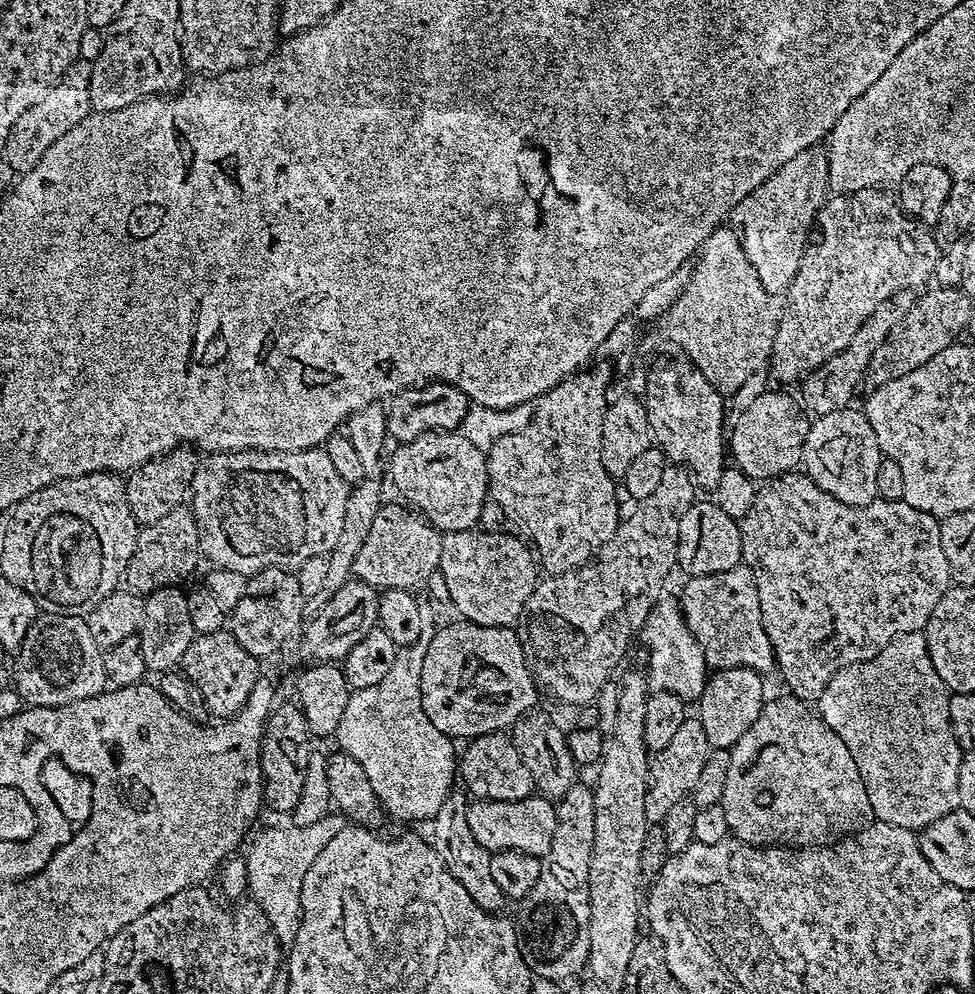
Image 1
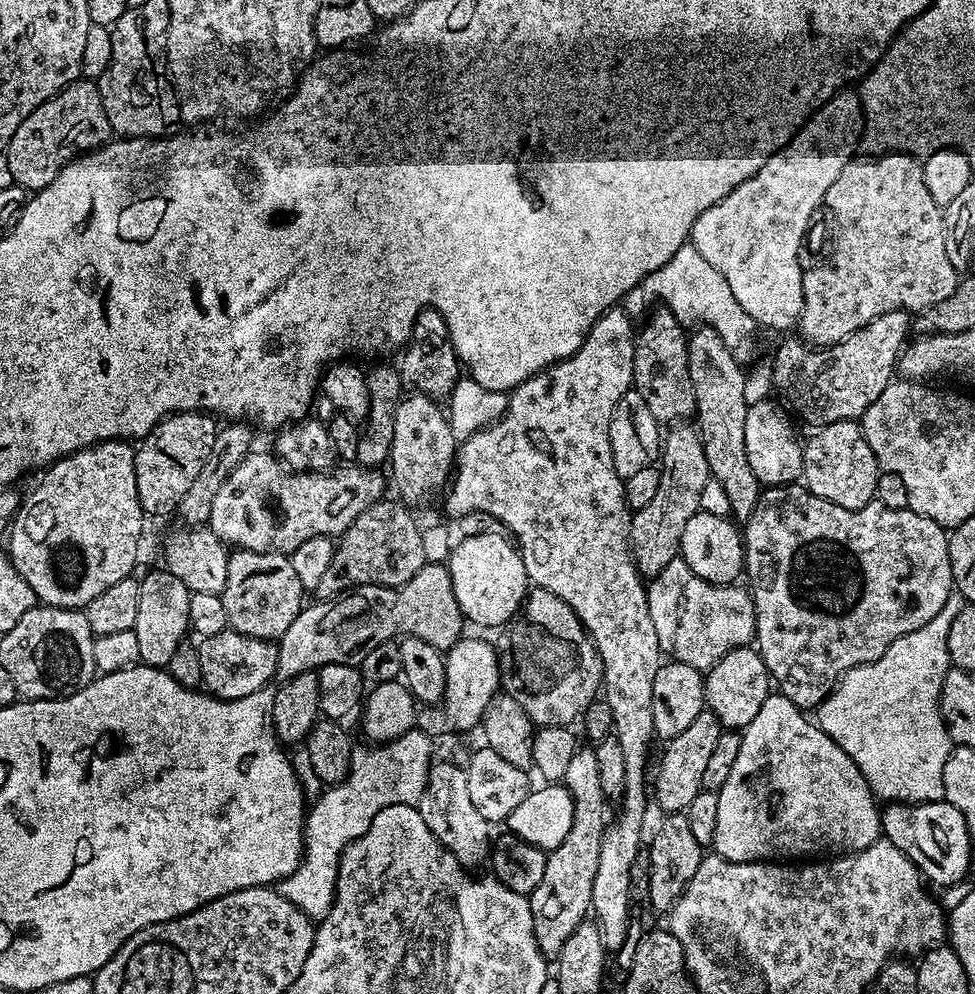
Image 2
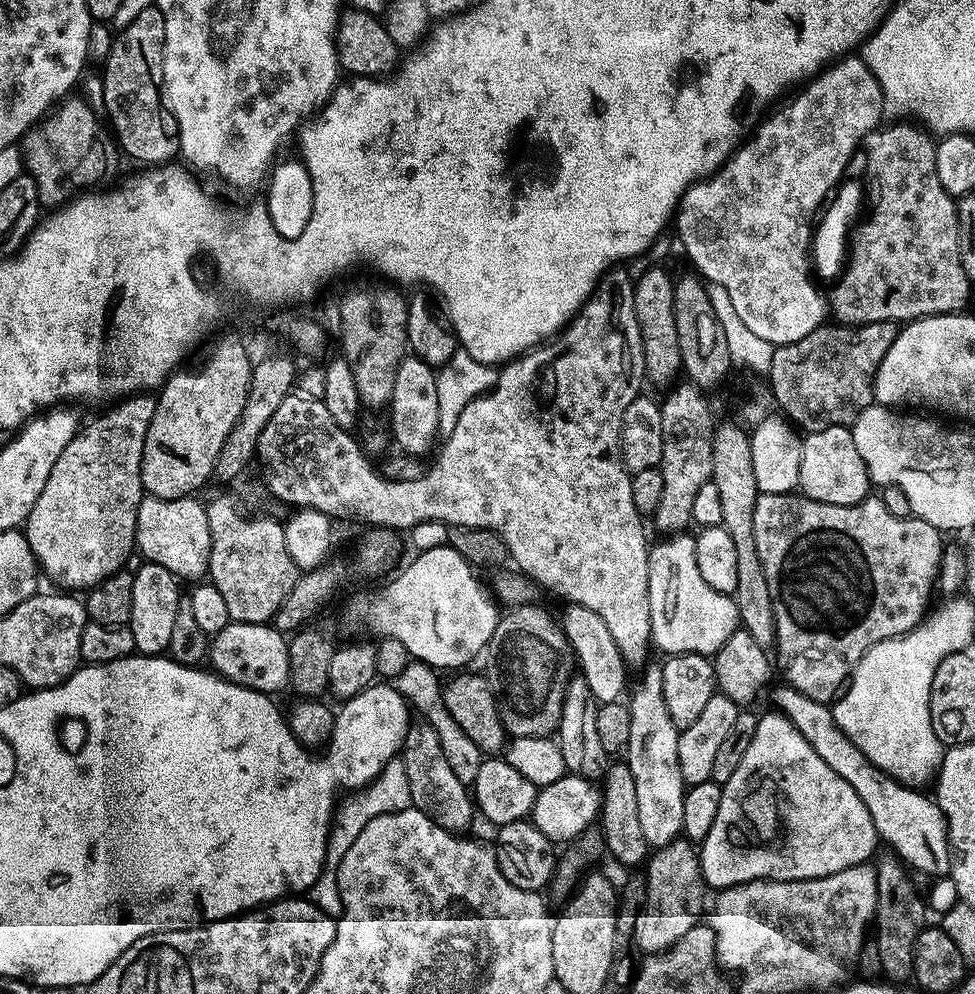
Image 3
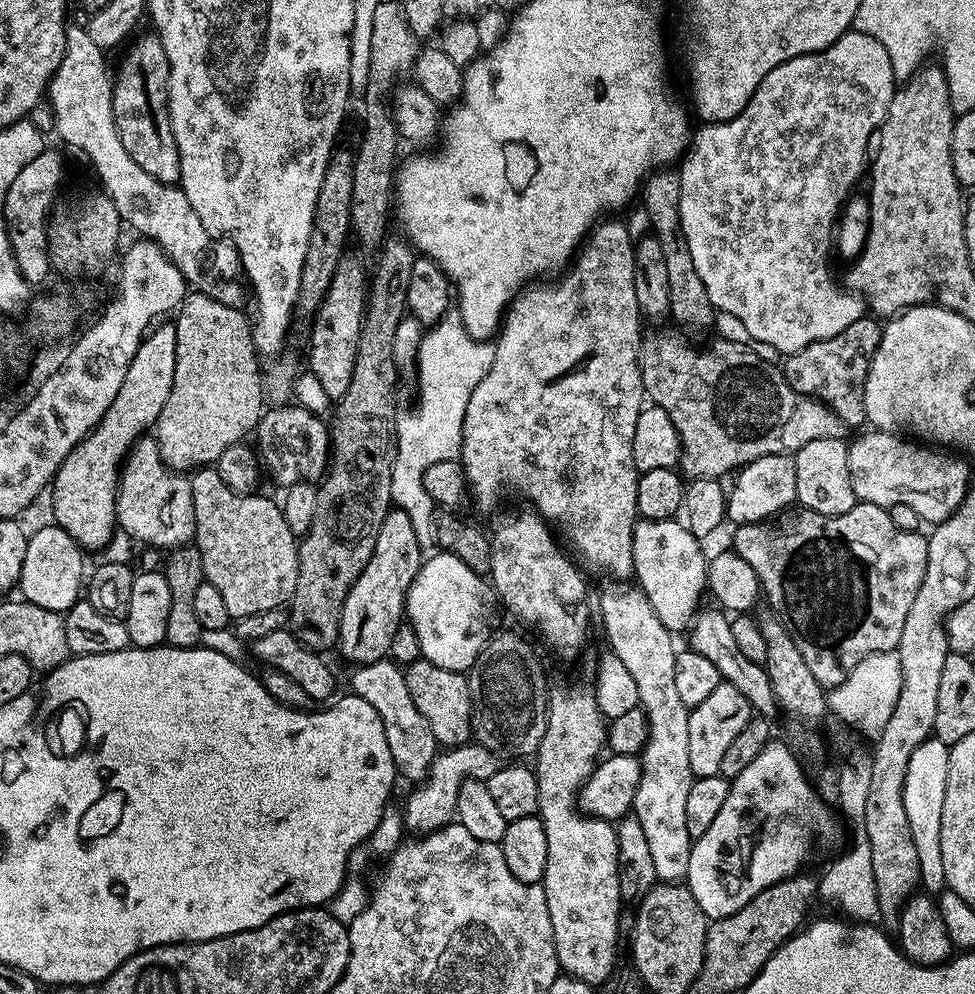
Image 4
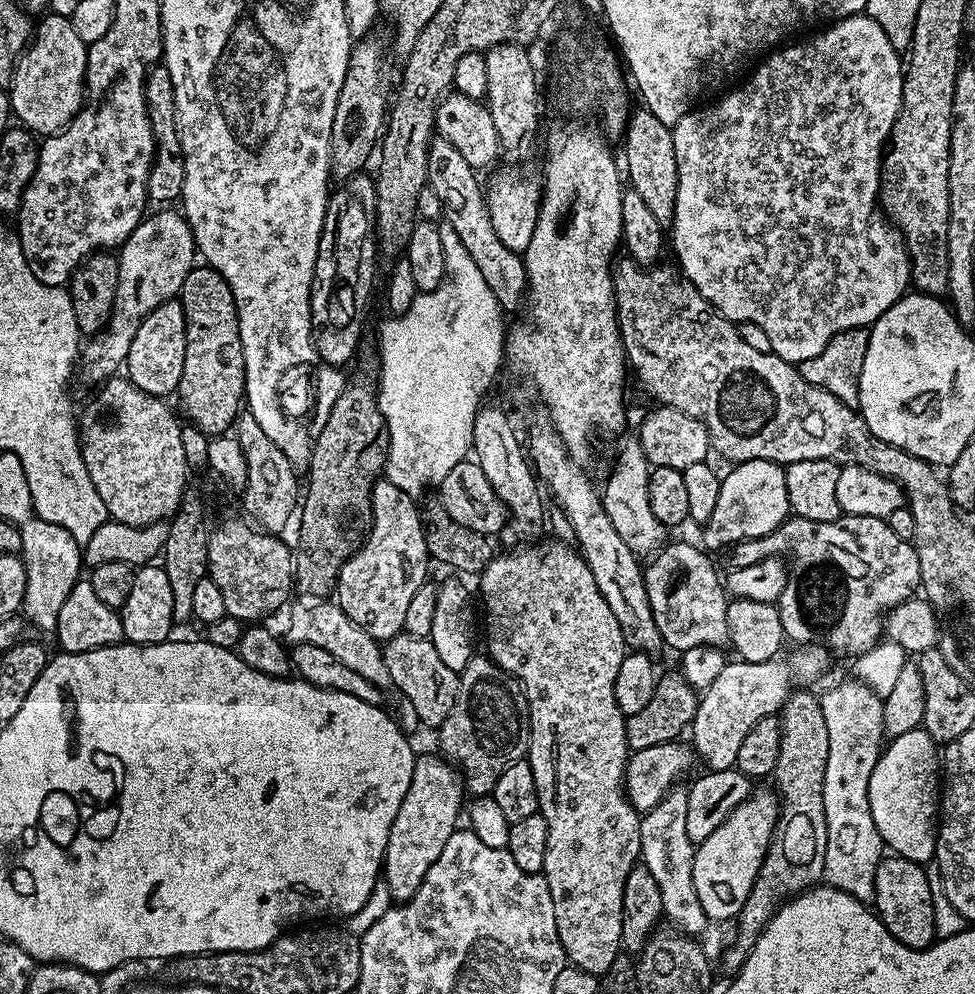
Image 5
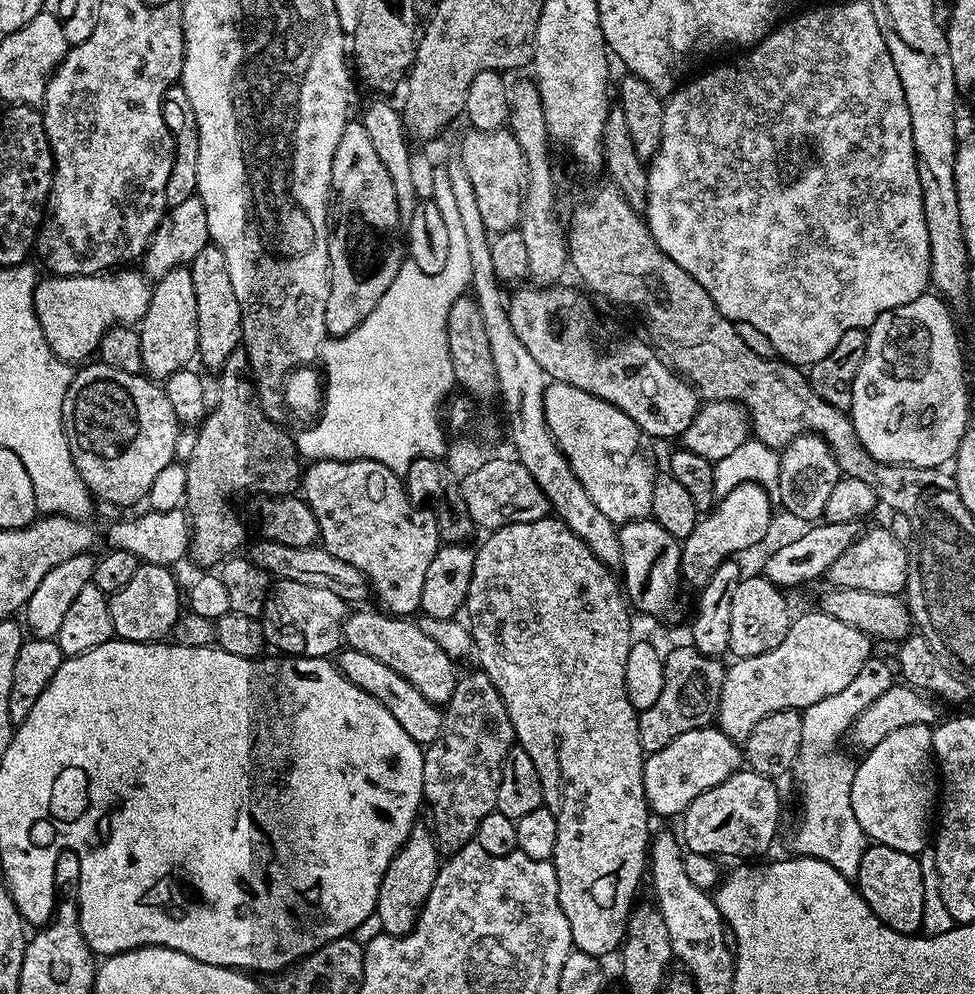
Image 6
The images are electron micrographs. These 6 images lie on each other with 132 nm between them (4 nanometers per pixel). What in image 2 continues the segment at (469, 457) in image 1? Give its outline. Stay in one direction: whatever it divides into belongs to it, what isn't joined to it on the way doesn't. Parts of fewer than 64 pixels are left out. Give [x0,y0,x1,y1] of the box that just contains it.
[390,395,458,502]

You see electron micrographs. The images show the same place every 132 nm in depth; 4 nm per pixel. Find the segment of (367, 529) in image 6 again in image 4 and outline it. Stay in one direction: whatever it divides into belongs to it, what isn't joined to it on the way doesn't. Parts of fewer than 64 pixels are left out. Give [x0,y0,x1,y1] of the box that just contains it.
[338,508,422,665]

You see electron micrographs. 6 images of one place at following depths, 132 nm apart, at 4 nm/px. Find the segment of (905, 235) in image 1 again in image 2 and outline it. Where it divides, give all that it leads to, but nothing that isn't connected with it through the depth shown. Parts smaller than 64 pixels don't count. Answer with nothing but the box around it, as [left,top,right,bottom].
[798,152,958,348]

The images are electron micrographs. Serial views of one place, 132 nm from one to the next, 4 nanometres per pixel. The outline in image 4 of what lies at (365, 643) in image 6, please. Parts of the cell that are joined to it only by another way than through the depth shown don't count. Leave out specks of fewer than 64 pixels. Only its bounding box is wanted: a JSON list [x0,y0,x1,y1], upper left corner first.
[404,658,473,748]

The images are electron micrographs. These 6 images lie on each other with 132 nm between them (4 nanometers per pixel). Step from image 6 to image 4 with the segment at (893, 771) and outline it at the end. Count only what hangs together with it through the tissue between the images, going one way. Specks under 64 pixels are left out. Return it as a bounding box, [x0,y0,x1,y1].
[903,736,949,896]

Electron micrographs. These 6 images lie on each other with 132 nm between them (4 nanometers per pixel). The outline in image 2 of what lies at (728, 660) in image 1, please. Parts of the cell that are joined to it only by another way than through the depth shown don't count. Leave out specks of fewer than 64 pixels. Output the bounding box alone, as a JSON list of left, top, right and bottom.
[647,558,756,670]

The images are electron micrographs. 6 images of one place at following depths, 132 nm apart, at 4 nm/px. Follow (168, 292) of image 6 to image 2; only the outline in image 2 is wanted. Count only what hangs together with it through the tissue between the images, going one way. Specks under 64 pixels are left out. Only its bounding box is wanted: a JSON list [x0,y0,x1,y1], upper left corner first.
[6,440,146,610]

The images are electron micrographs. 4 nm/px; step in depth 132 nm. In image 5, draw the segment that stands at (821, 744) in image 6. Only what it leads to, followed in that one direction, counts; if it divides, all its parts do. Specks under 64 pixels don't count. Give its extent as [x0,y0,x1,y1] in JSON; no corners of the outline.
[820,678,886,901]

